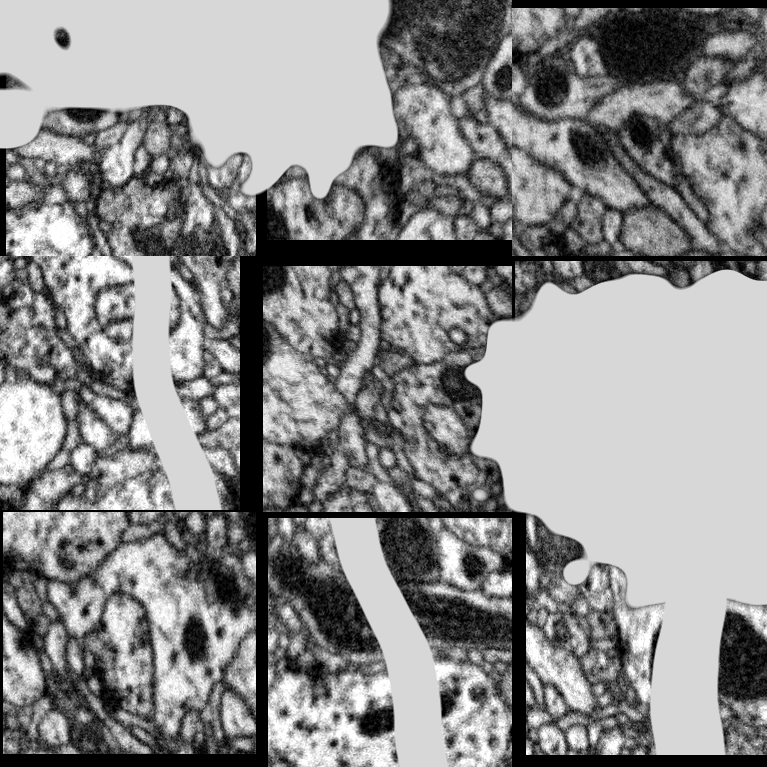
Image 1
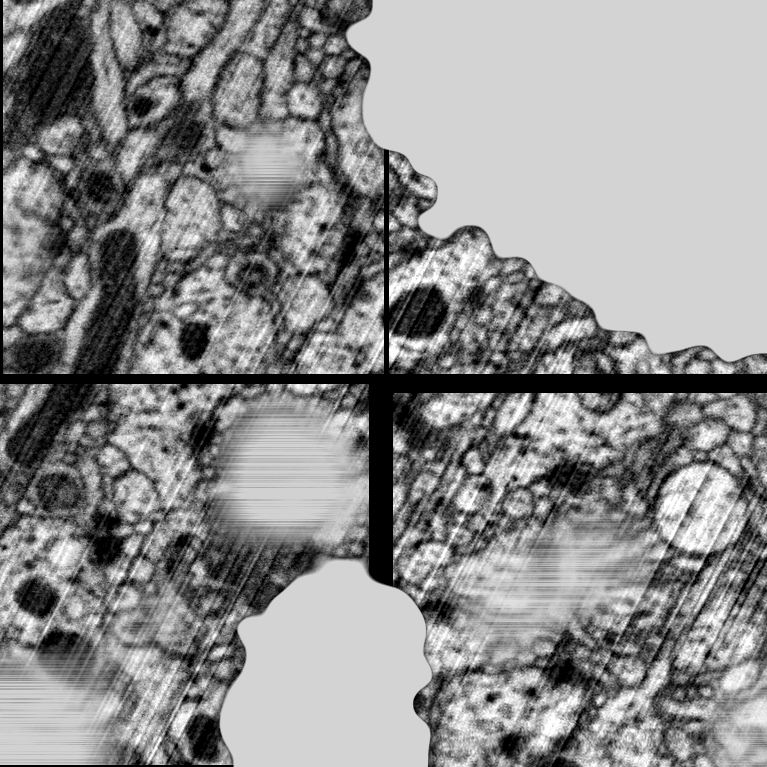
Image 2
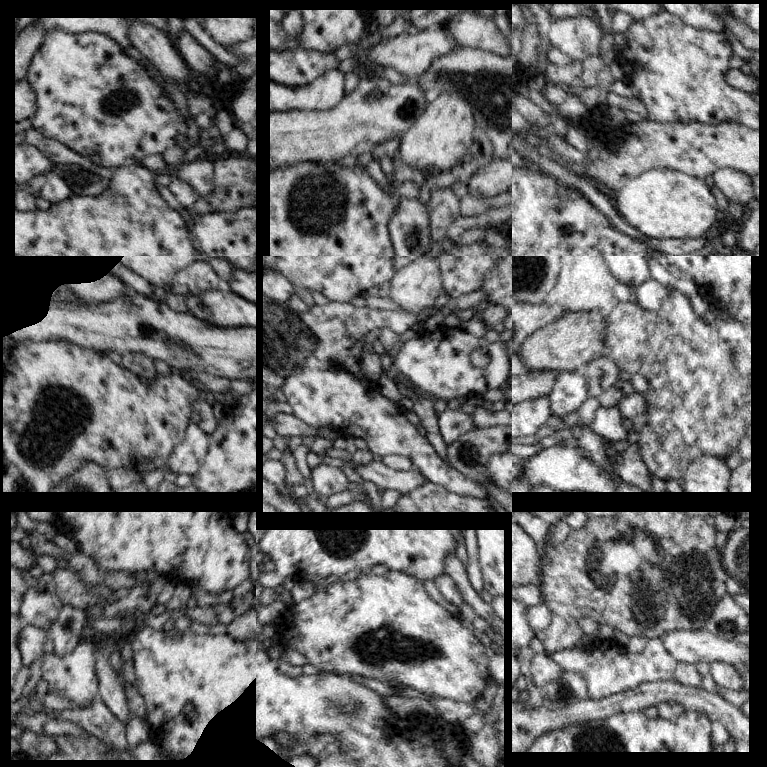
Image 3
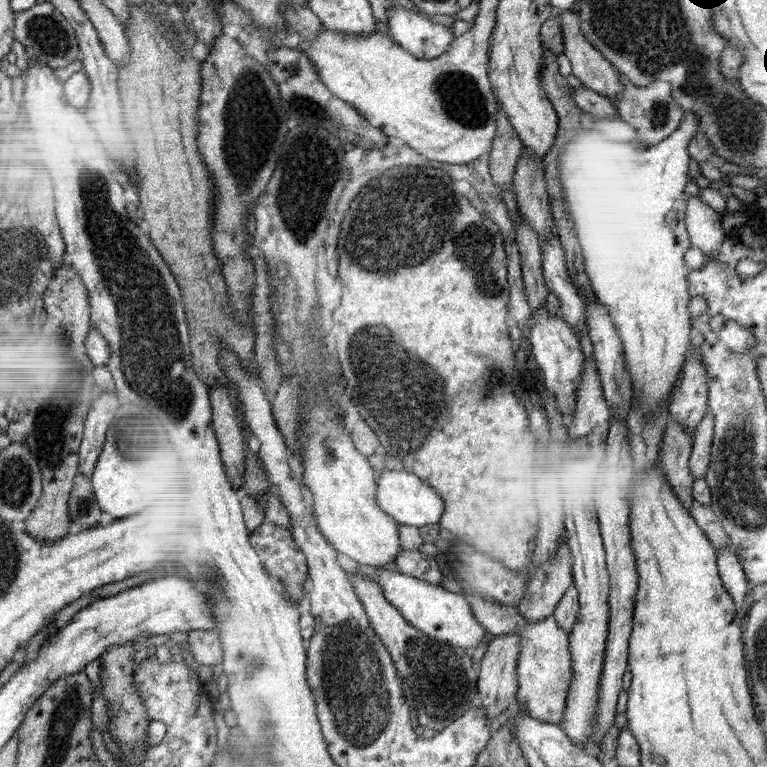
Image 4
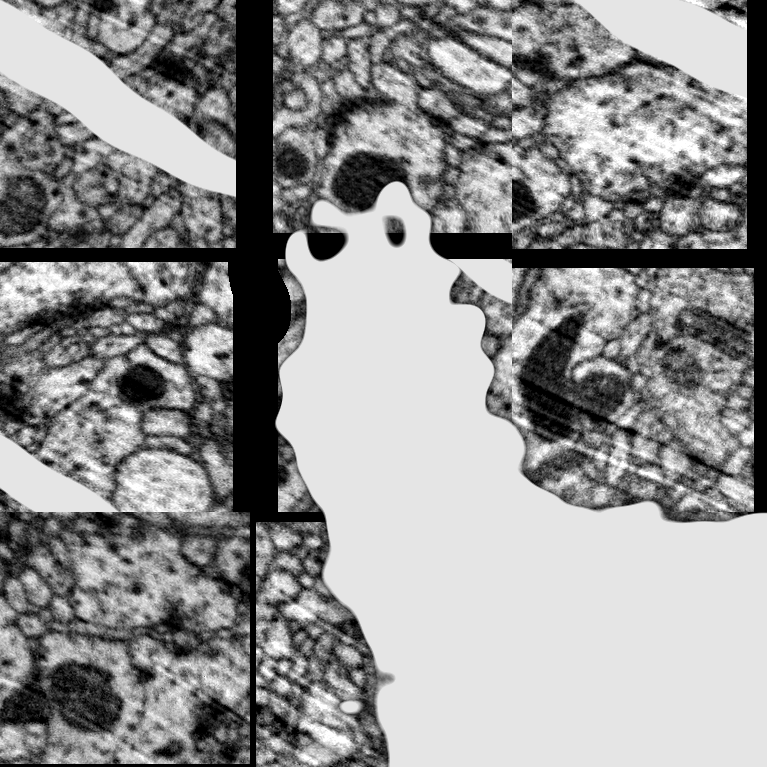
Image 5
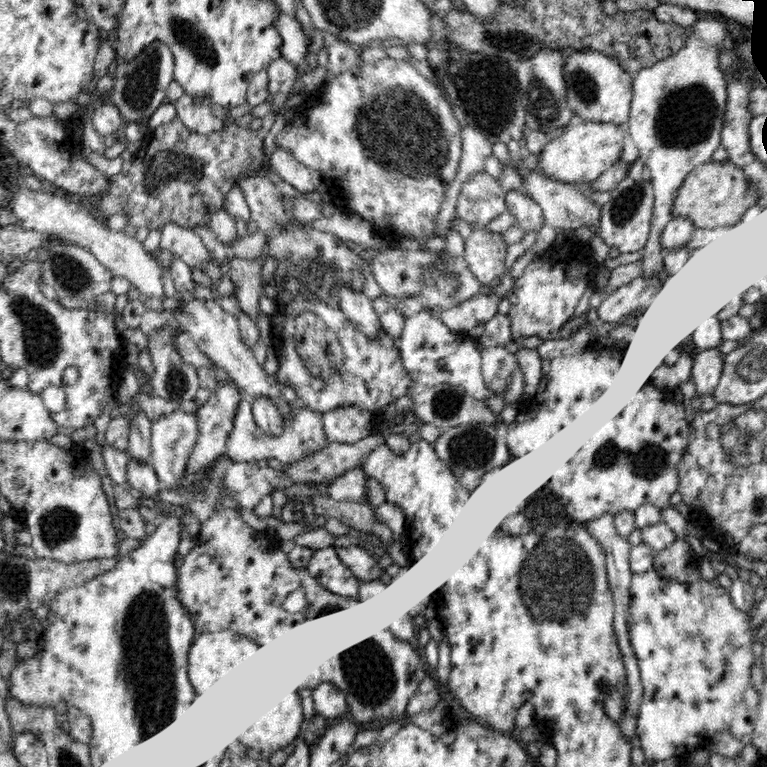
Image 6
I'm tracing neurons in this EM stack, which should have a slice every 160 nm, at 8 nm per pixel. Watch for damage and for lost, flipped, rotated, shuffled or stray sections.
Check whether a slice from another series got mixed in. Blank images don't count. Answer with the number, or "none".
4

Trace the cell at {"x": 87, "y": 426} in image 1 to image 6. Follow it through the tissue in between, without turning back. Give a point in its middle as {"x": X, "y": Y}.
{"x": 327, "y": 700}

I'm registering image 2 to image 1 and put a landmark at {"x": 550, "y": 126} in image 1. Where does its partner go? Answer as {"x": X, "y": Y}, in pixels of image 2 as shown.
{"x": 140, "y": 195}

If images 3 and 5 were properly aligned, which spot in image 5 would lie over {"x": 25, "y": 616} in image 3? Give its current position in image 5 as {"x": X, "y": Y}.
{"x": 142, "y": 351}

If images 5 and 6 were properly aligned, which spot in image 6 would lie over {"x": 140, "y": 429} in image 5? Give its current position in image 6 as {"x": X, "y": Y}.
{"x": 327, "y": 691}

